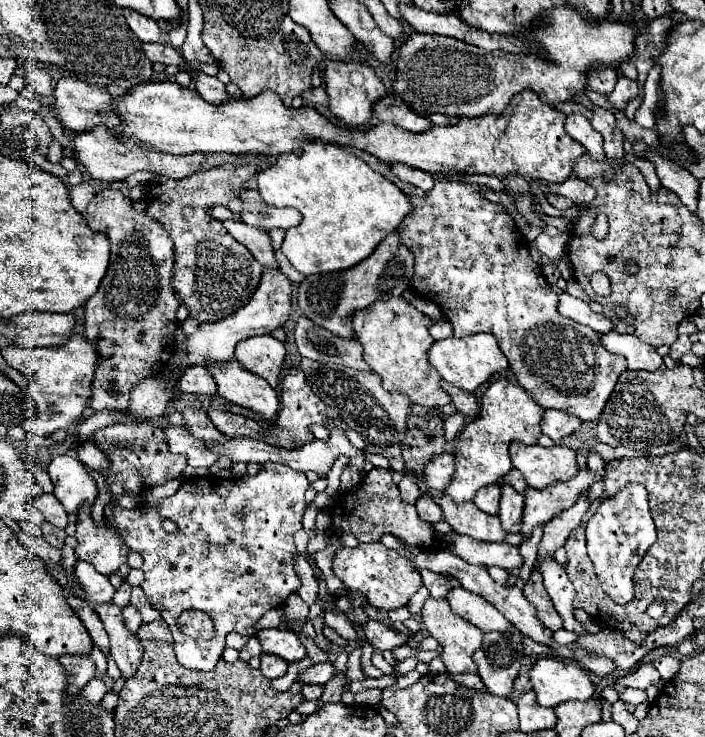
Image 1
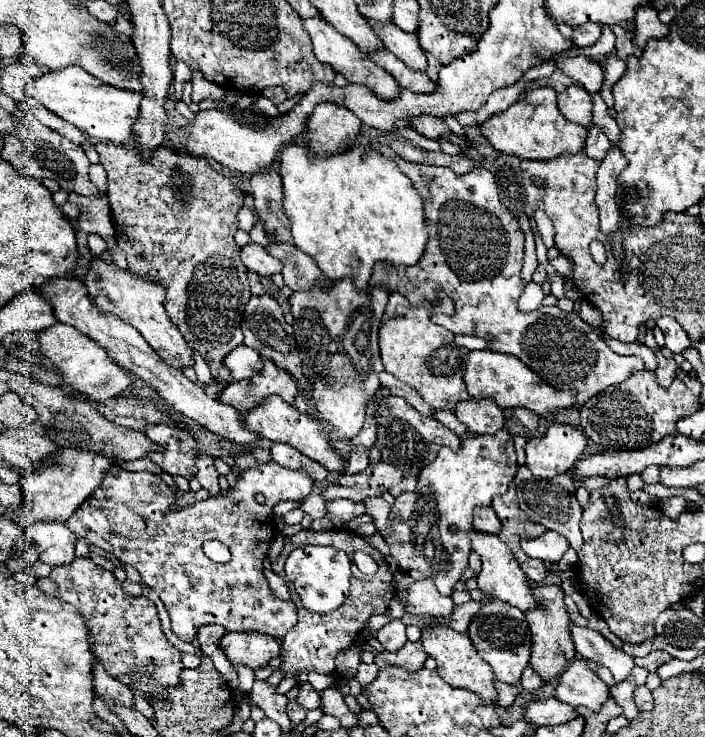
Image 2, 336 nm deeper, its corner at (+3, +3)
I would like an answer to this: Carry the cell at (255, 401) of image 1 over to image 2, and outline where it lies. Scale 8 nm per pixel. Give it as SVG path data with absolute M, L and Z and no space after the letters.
M269 396L259 406L251 408L247 412L241 412L241 422L243 422L243 426L247 430L257 432L257 434L261 434L267 440L283 442L283 444L289 444L289 446L297 448L299 452L303 452L311 460L315 460L321 466L325 466L329 472L343 472L343 468L345 468L345 460L331 446L329 436L321 428L319 420L309 416L309 414L299 414L291 404L287 404L285 400L279 400L279 396Z

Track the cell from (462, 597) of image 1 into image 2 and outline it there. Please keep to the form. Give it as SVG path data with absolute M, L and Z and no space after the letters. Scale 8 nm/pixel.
M425 578L421 582L413 582L407 588L407 602L405 598L399 598L405 606L407 612L411 614L419 614L419 616L451 616L455 602L451 596L443 596L439 594L435 580L433 578Z

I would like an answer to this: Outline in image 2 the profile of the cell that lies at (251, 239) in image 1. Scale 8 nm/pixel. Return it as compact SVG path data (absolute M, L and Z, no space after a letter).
M249 244L241 250L241 262L259 276L273 276L275 272L281 272L279 260L273 258L265 248L259 248L257 244Z

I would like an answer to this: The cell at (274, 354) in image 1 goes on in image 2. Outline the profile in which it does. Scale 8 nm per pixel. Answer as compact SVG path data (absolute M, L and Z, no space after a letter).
M263 358L263 370L259 374L255 374L247 380L229 384L221 392L219 400L223 404L231 404L231 406L235 406L235 410L243 412L247 408L261 404L263 398L269 394L277 394L285 402L293 404L295 396L299 394L299 388L297 388L297 382L291 378L291 374L287 374L279 366L275 366L271 360Z

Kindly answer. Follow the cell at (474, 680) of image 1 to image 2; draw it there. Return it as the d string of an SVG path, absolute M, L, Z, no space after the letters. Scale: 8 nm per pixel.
M495 680L495 690L497 690L497 706L511 706L515 696L517 696L517 686L509 686L509 684L503 684L499 680Z

